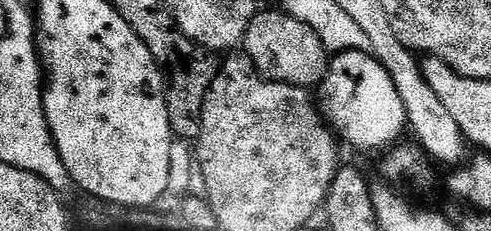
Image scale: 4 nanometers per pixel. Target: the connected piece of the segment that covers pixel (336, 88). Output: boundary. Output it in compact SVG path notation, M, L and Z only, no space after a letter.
M361 49L339 53L333 58L330 70L324 73L320 81L320 88L316 93L316 104L331 130L335 134L342 133L341 140L354 149L382 149L389 150L403 140L402 132L407 132L408 122L406 108L388 75L388 71L381 65L377 57Z

